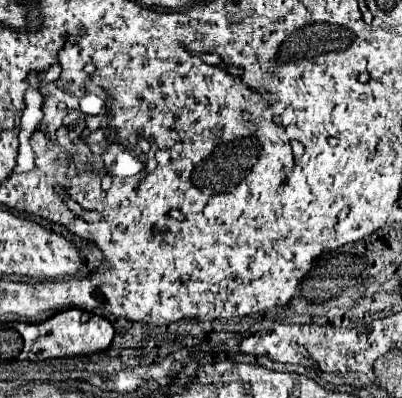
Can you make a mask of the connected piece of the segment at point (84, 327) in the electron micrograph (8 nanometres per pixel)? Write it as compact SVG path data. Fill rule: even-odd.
M78 308L58 312L56 316L52 316L46 322L40 322L40 324L22 324L20 322L18 332L22 332L22 338L24 338L22 360L30 360L30 362L108 352L112 346L112 340L114 340L114 328L106 318L86 312L86 310L78 310Z

